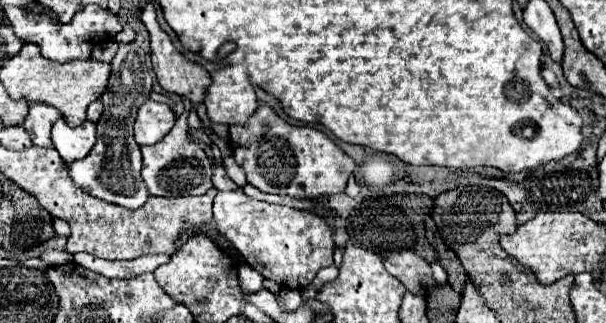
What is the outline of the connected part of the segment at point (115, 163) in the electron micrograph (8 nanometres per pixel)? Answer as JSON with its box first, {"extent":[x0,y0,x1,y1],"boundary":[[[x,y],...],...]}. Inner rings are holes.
{"extent":[68,42,152,208],"boundary":[[[136,42],[120,46],[118,54],[112,60],[108,90],[102,96],[104,114],[108,114],[108,124],[100,126],[98,140],[94,148],[88,152],[88,156],[68,164],[68,176],[72,178],[72,182],[80,186],[84,192],[104,202],[120,204],[126,208],[140,208],[140,204],[148,200],[146,184],[140,178],[140,166],[142,166],[142,156],[138,150],[140,146],[134,140],[132,126],[138,108],[150,98],[150,88],[152,88],[150,84],[152,84],[152,76],[146,68],[144,50]]]}

